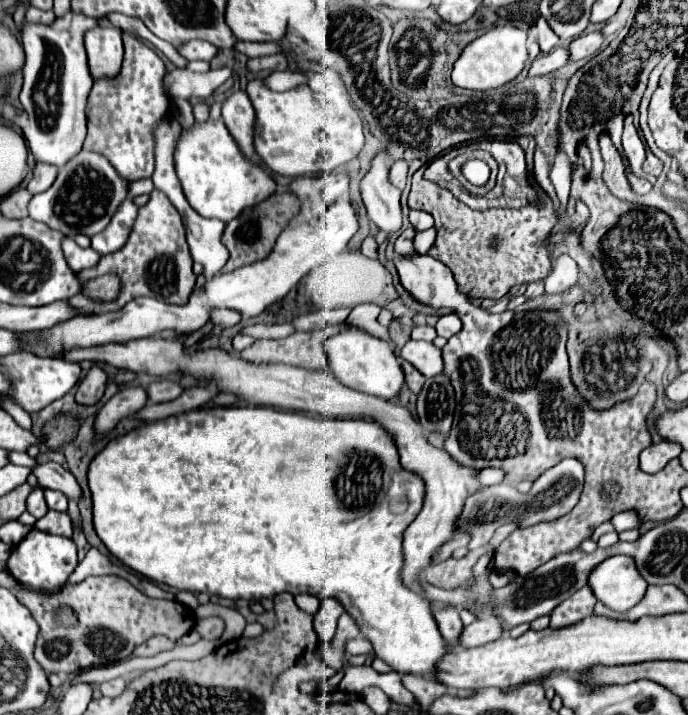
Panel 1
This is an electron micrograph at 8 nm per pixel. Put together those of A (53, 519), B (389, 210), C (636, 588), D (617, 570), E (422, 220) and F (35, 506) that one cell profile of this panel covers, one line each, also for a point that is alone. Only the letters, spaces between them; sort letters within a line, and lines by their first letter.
A
B
C D
E
F

